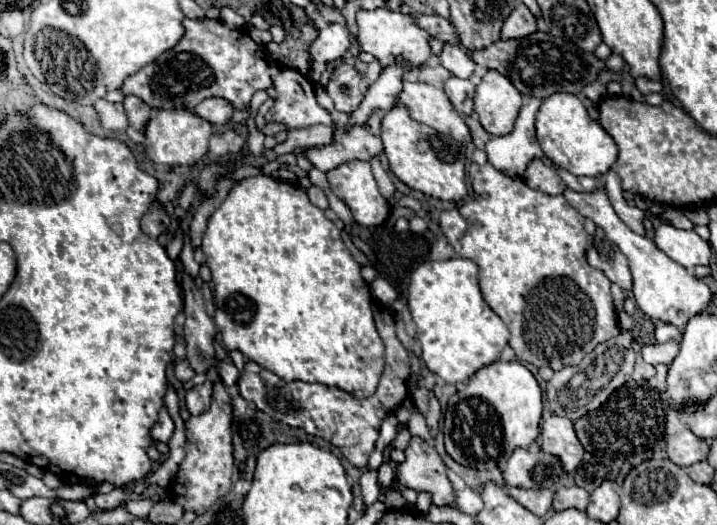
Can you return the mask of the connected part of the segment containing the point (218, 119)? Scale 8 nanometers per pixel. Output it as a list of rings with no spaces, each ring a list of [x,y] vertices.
[[[204,99],[202,103],[198,103],[194,109],[194,113],[198,113],[202,119],[210,121],[212,125],[226,125],[232,119],[234,107],[232,103],[228,103],[226,99]]]

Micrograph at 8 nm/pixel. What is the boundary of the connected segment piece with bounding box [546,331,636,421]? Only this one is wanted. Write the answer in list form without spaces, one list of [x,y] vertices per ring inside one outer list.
[[[622,331],[618,337],[600,343],[592,353],[588,353],[578,365],[568,365],[554,373],[554,377],[546,385],[546,397],[556,415],[568,417],[570,421],[578,419],[578,415],[586,415],[586,411],[594,411],[608,397],[610,391],[616,391],[626,383],[626,377],[634,371],[634,349],[632,349],[632,331]]]

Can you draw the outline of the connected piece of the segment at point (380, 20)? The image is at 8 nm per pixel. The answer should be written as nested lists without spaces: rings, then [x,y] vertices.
[[[360,9],[356,13],[356,23],[358,23],[358,41],[362,45],[362,51],[372,53],[384,67],[396,61],[398,55],[404,55],[412,67],[420,67],[428,61],[430,57],[430,45],[428,45],[428,33],[422,31],[410,15],[404,15],[400,11],[390,11],[390,9]]]

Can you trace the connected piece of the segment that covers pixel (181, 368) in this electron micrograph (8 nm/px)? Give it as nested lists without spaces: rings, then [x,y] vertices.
[[[178,361],[176,363],[176,369],[174,369],[174,377],[180,381],[180,383],[186,383],[194,377],[194,371],[190,369],[190,365],[186,361]]]

